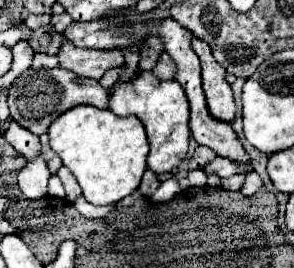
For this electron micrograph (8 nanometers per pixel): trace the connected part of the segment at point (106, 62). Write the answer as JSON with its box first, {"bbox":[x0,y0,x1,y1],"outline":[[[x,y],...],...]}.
{"bbox":[57,41,125,79],"outline":[[[63,41],[63,47],[57,57],[63,69],[69,69],[75,75],[91,77],[91,79],[101,79],[105,71],[121,67],[125,63],[125,57],[121,55],[121,51],[77,49],[69,41]]]}

